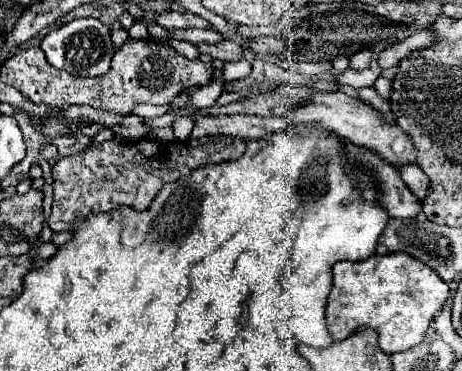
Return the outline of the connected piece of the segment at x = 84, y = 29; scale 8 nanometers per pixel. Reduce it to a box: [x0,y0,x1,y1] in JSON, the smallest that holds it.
[41,18,115,76]

